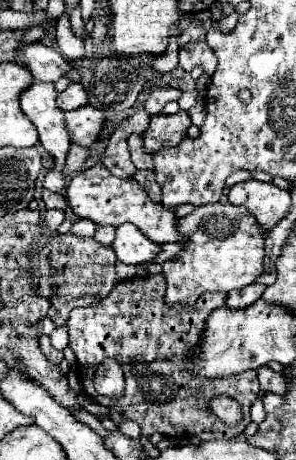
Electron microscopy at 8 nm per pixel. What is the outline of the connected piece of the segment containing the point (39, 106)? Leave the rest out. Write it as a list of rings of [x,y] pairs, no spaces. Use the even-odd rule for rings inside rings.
[[[34,83],[32,87],[28,87],[22,95],[20,95],[20,105],[22,105],[22,111],[26,113],[26,117],[36,125],[38,133],[40,133],[40,145],[52,155],[54,159],[54,169],[44,177],[44,187],[48,191],[54,191],[54,193],[60,193],[64,189],[64,163],[66,163],[66,153],[70,149],[70,131],[66,127],[66,121],[64,121],[64,111],[60,111],[56,107],[56,95],[58,91],[54,89],[52,83]]]

